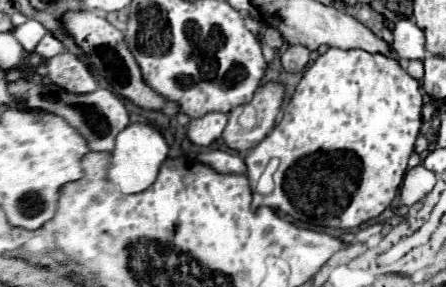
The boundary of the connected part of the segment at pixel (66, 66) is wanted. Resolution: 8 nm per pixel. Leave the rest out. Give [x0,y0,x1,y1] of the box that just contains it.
[45,51,99,93]

